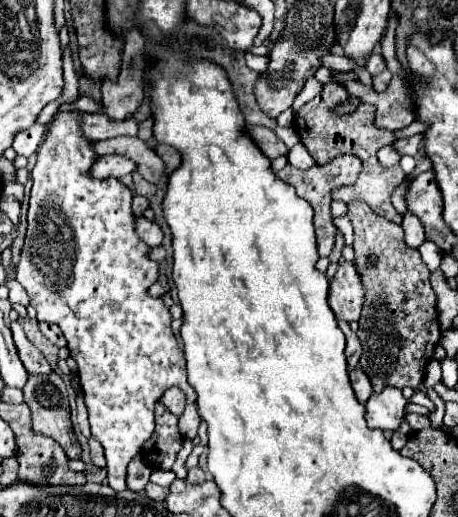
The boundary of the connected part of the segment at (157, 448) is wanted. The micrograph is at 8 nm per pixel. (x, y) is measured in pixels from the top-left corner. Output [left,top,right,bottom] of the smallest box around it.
[141,416,183,470]

